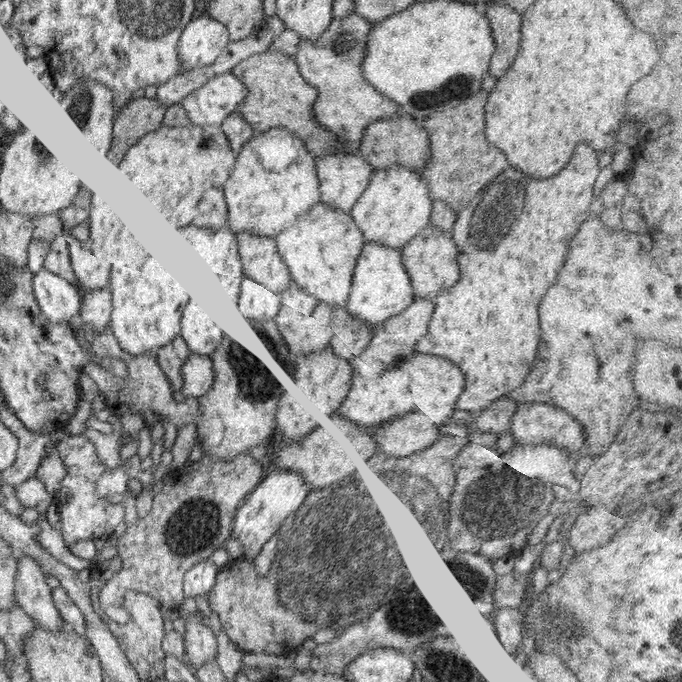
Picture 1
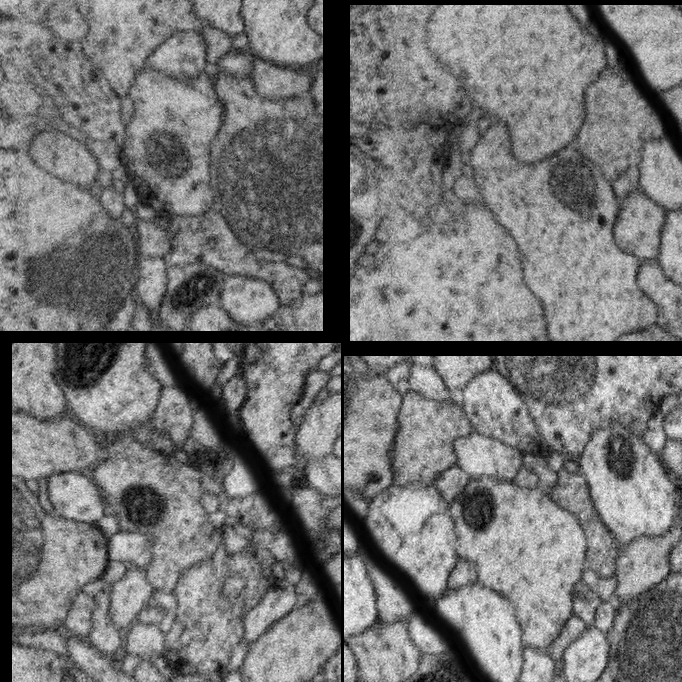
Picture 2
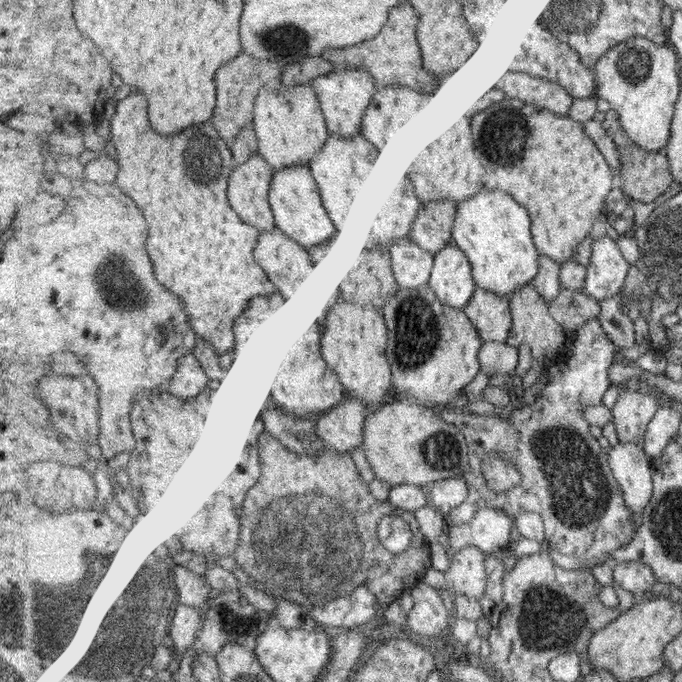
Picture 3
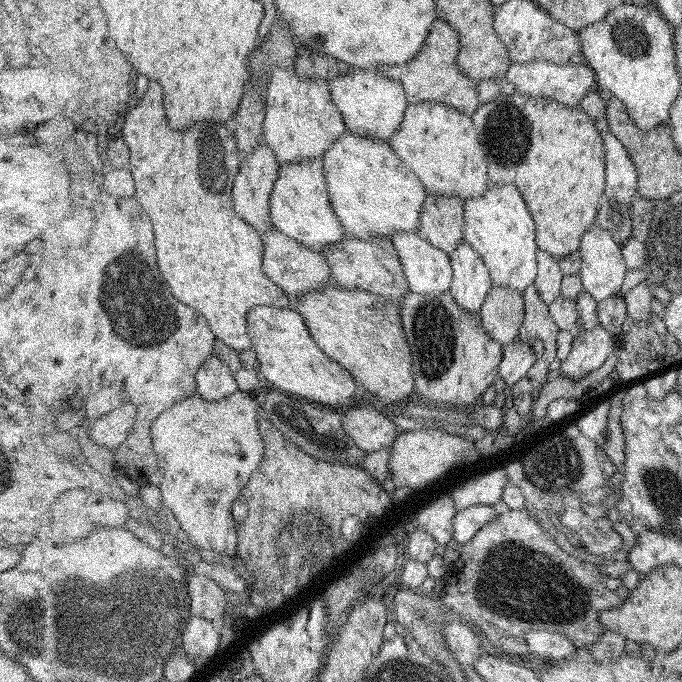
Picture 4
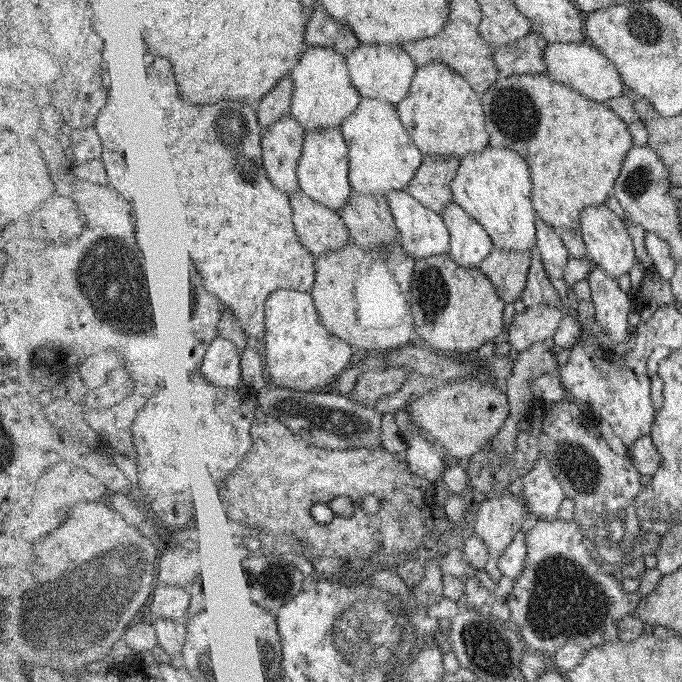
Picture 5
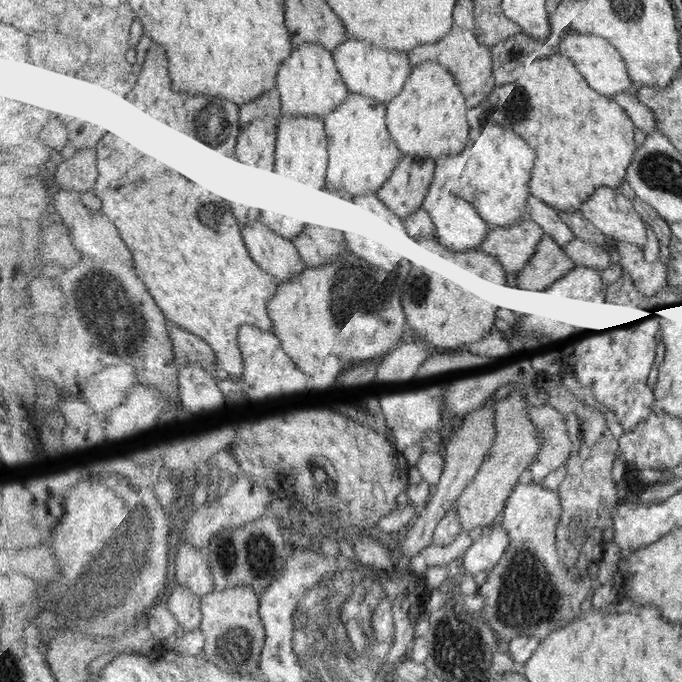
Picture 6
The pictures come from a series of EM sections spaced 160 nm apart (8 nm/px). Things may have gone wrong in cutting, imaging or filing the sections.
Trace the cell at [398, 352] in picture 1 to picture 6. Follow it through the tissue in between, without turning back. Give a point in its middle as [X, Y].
[280, 256]

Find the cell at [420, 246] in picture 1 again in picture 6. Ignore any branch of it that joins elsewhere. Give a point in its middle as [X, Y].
[257, 144]

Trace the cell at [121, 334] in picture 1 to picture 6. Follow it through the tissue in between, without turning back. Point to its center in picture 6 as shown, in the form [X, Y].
[492, 166]

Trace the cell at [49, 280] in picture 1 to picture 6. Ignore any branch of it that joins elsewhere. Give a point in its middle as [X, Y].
[610, 210]

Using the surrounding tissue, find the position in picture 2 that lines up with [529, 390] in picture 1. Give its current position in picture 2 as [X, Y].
[185, 29]

